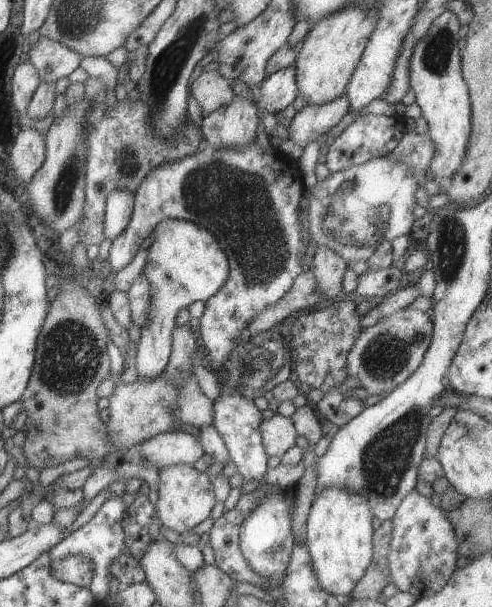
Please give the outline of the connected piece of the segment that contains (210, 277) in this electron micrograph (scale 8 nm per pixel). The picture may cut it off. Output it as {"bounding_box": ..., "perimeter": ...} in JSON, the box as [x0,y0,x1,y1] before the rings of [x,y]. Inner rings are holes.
{"bounding_box":[136,220,228,380],"perimeter":[[[160,220],[152,230],[152,242],[146,250],[146,264],[142,268],[150,284],[150,314],[148,324],[140,330],[136,345],[136,380],[152,380],[160,376],[171,352],[171,335],[176,313],[195,301],[210,300],[228,278],[228,258],[210,232],[188,220]]]}

